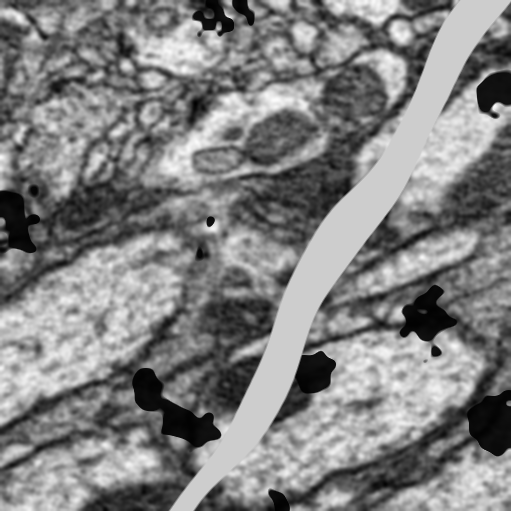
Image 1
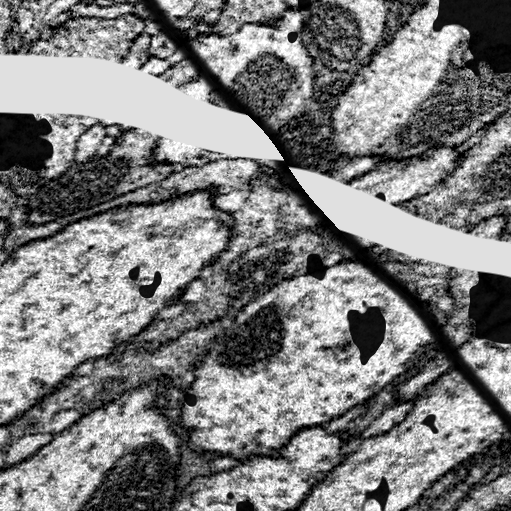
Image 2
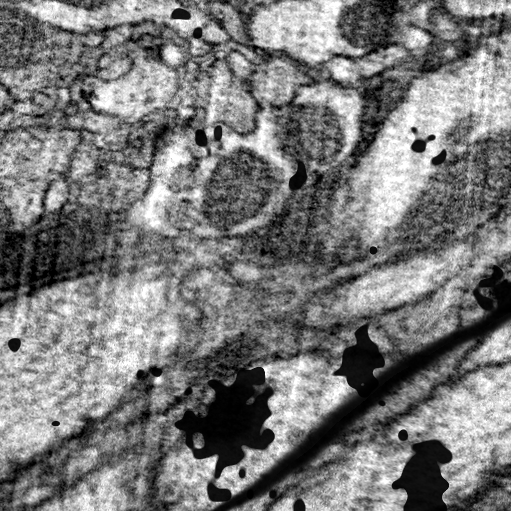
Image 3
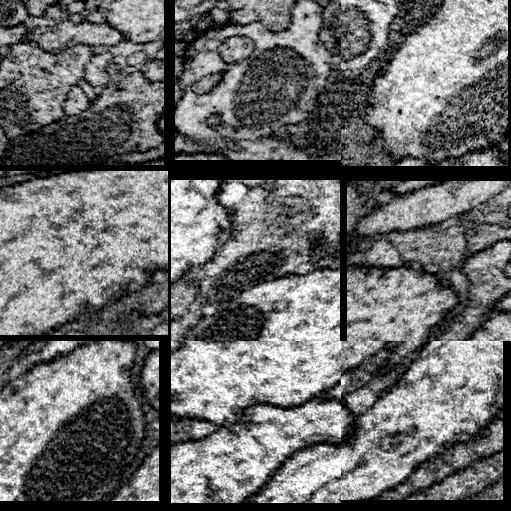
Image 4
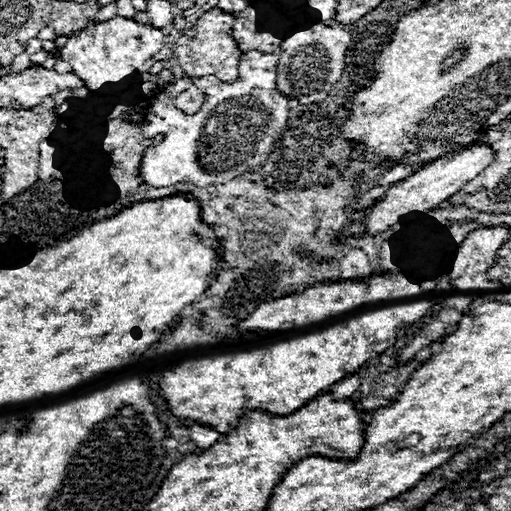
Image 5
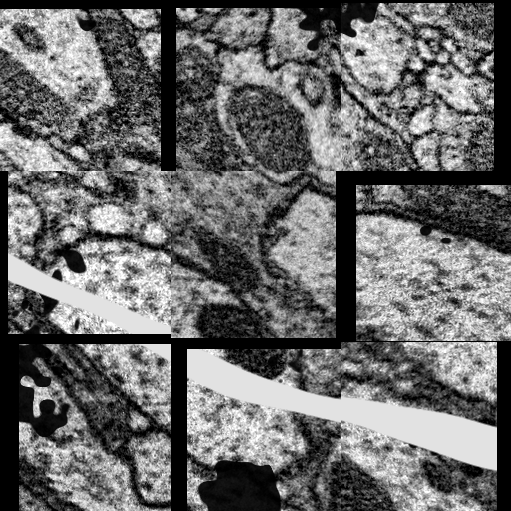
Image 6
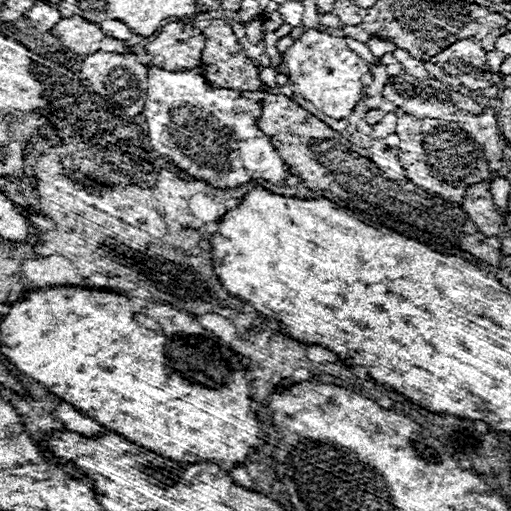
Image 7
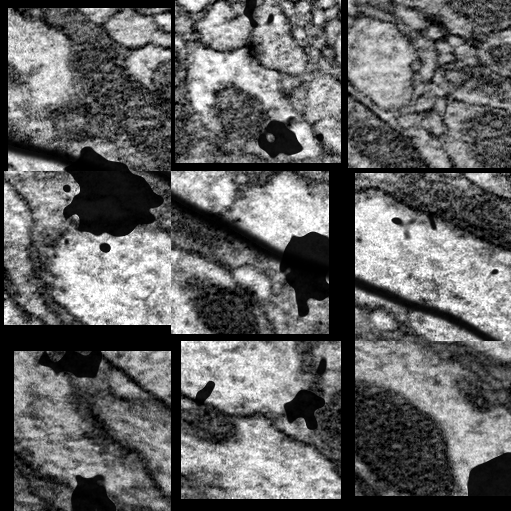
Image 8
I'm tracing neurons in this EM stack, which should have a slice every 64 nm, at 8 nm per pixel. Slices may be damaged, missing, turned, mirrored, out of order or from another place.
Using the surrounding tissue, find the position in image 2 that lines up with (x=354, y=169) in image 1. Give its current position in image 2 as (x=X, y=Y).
(x=330, y=127)

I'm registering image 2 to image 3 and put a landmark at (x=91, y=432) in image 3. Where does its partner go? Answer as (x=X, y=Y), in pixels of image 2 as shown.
(x=122, y=352)

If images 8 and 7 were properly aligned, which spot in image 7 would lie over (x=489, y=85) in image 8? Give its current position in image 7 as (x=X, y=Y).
(x=439, y=98)

